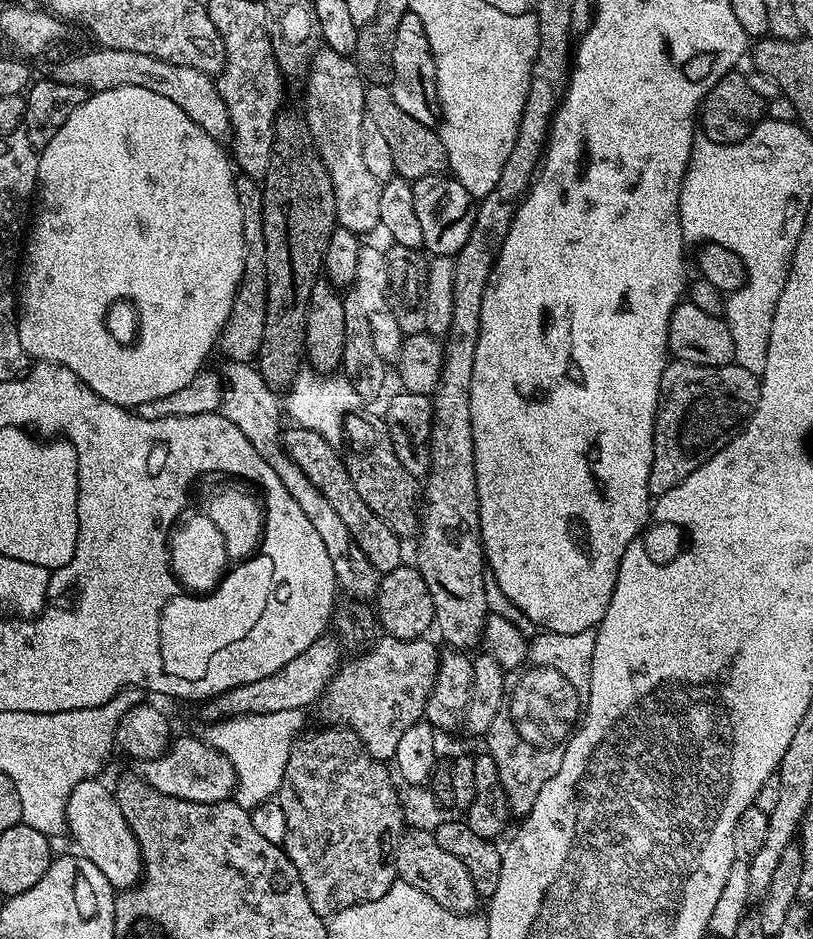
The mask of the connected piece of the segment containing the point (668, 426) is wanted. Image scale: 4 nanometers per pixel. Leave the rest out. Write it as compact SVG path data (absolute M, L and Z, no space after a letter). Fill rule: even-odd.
M673 359L664 367L664 377L660 383L660 407L656 409L656 428L654 429L654 458L650 466L648 491L659 498L666 490L674 490L698 466L710 462L718 450L729 444L748 419L754 414L760 397L760 377L740 364L727 364L717 368L703 368L697 364L687 364L684 360Z

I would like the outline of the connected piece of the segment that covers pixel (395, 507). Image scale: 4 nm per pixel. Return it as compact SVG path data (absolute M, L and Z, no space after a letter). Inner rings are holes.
M355 411L344 417L343 435L346 440L348 436L356 451L343 457L344 465L348 467L354 482L354 490L362 494L362 502L366 502L366 506L370 506L370 510L374 510L374 514L378 514L378 518L382 518L382 522L386 522L386 526L390 526L396 536L415 537L420 526L418 509L422 503L421 481L410 475L402 462L398 462L398 454L394 454L394 446L383 419L367 420L360 415L359 411Z

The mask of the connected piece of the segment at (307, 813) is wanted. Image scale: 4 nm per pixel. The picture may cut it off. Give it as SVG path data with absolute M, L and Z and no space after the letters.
M324 726L321 729L321 732L312 732L309 736L301 735L293 743L286 762L286 774L280 783L278 802L282 806L282 814L286 814L284 853L290 862L294 862L298 878L302 878L310 906L314 906L318 915L331 918L355 904L382 898L382 894L396 883L394 849L404 835L406 825L401 793L388 773L389 765L368 753L349 728Z

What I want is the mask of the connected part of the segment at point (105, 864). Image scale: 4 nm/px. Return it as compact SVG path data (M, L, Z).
M93 778L78 782L66 806L66 828L69 833L72 831L72 836L80 847L77 849L86 854L94 866L102 870L102 874L106 874L106 882L110 882L114 890L135 888L142 879L140 847L126 818L122 818L122 810L118 810L115 791L109 785L107 788L102 781L103 779Z

